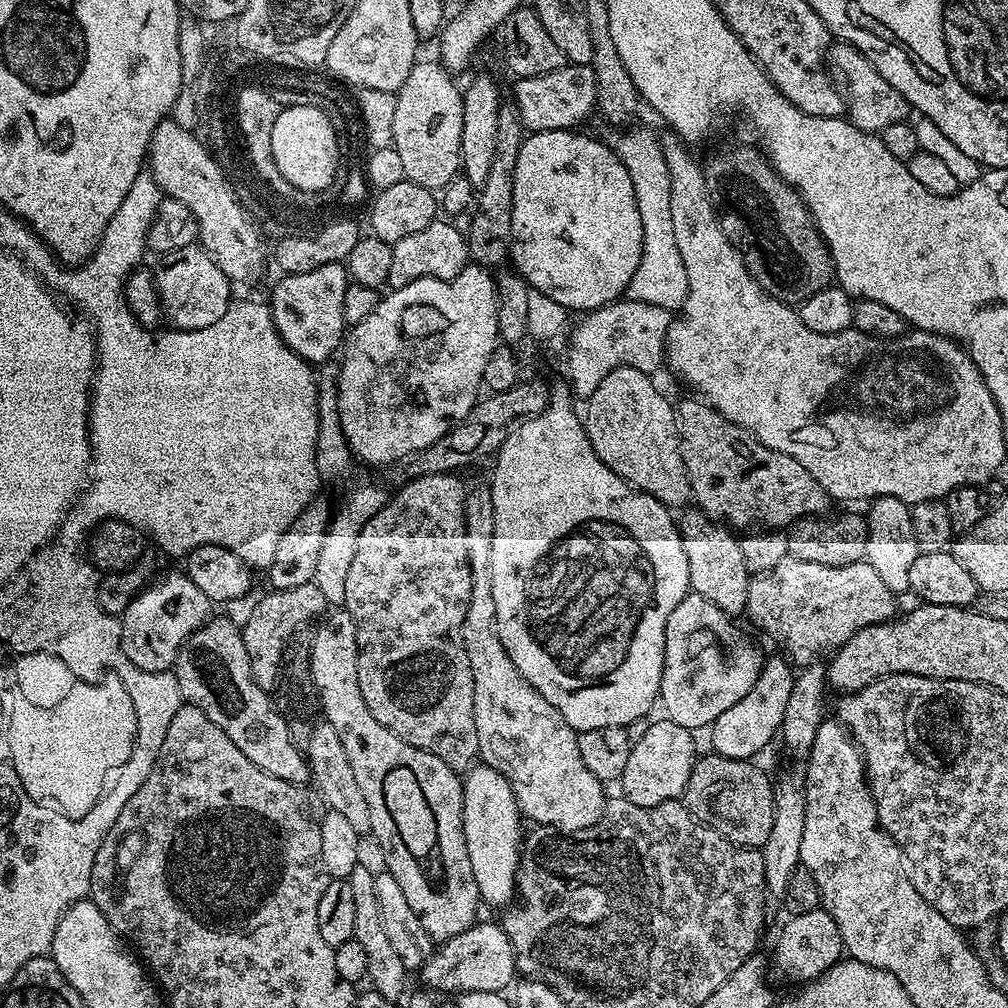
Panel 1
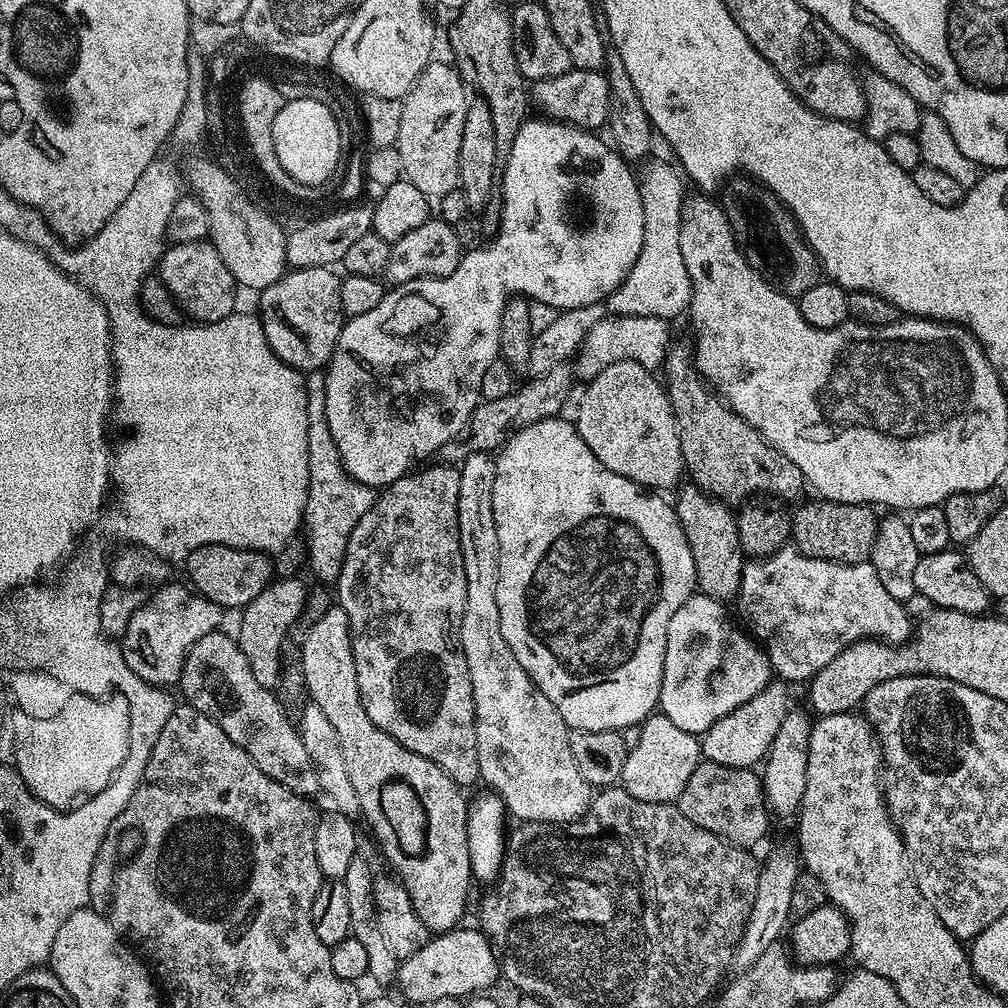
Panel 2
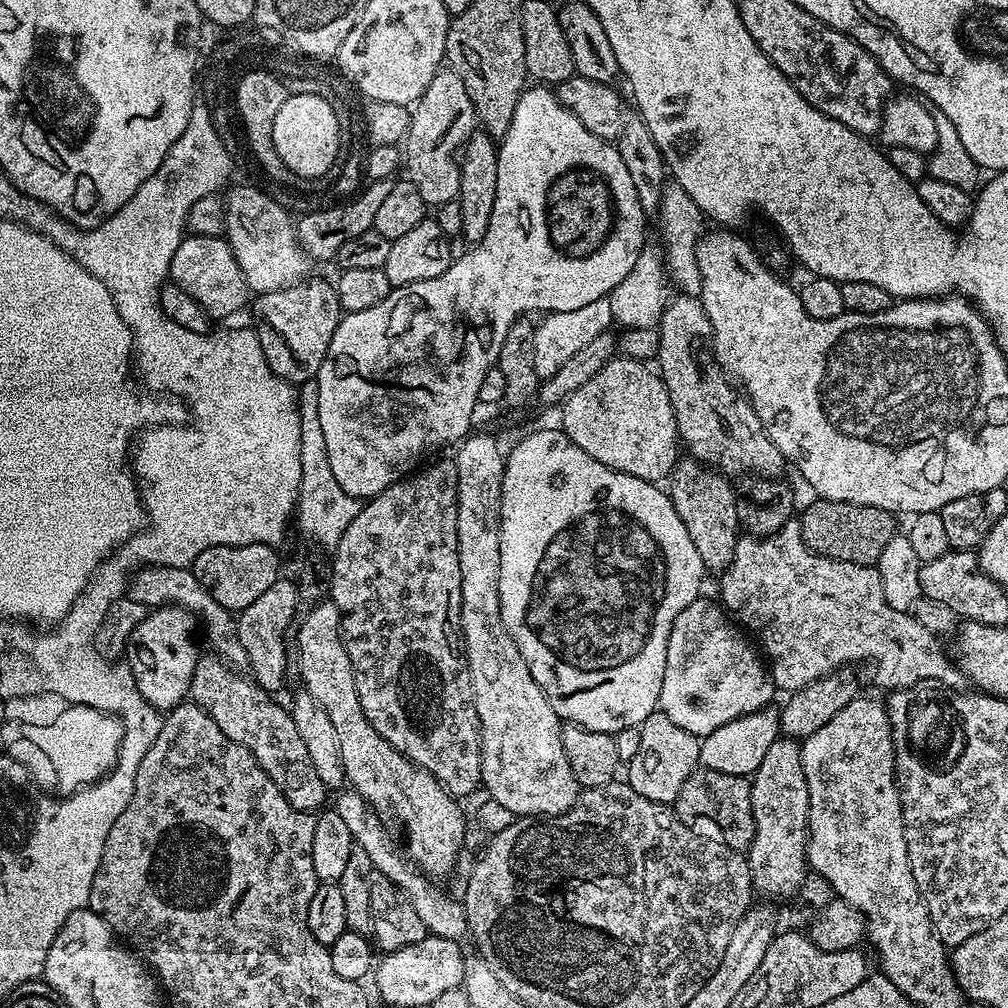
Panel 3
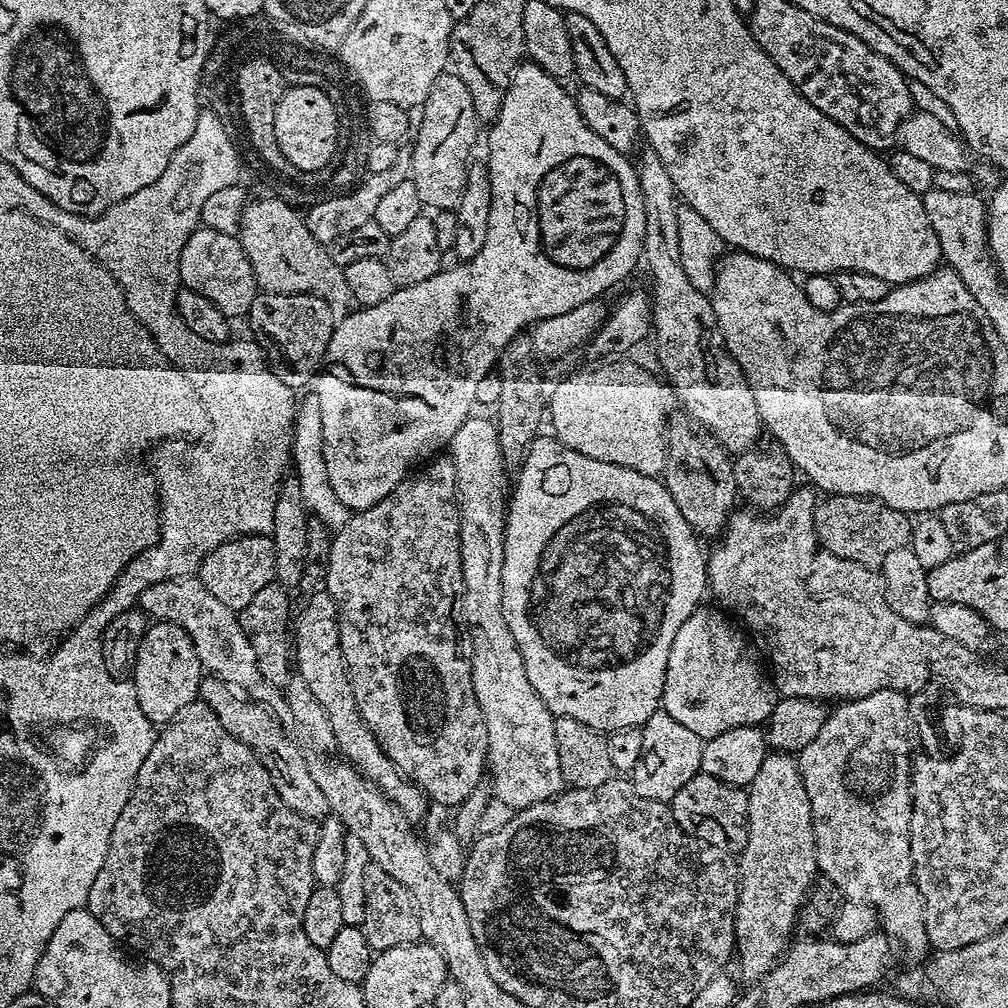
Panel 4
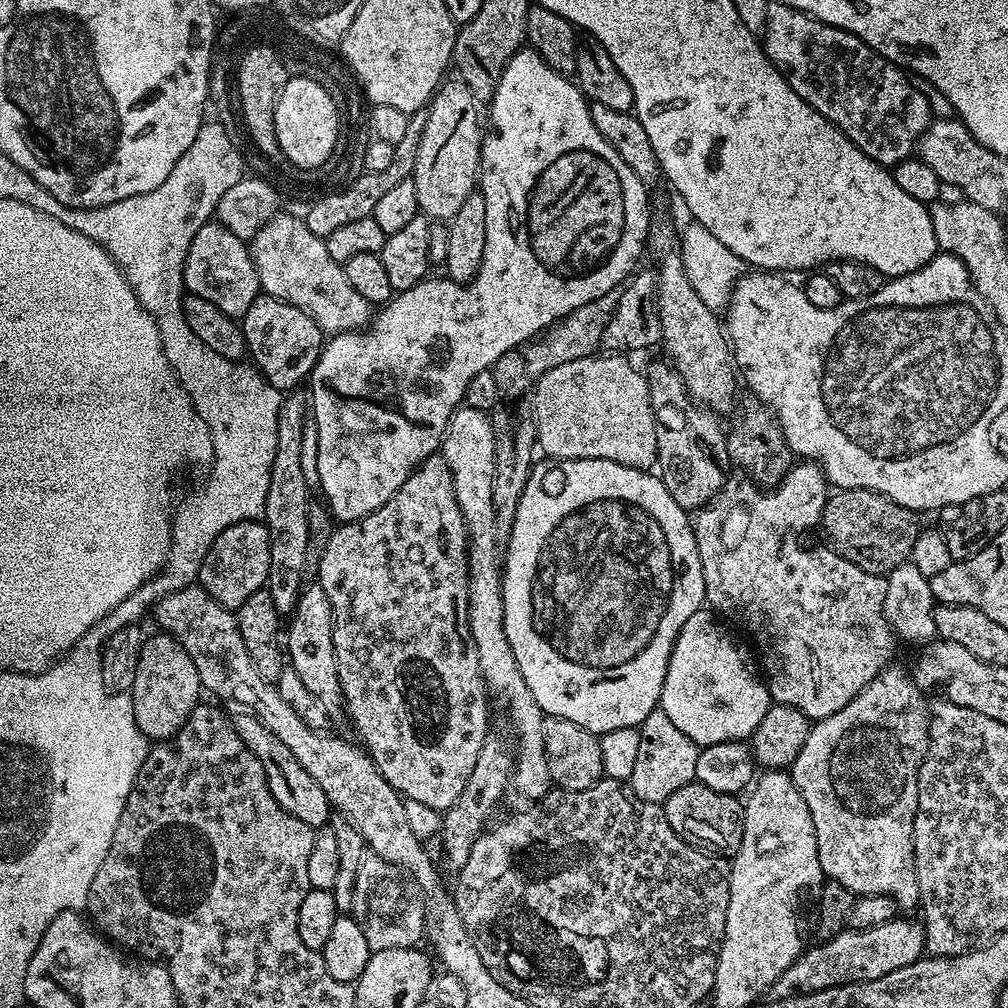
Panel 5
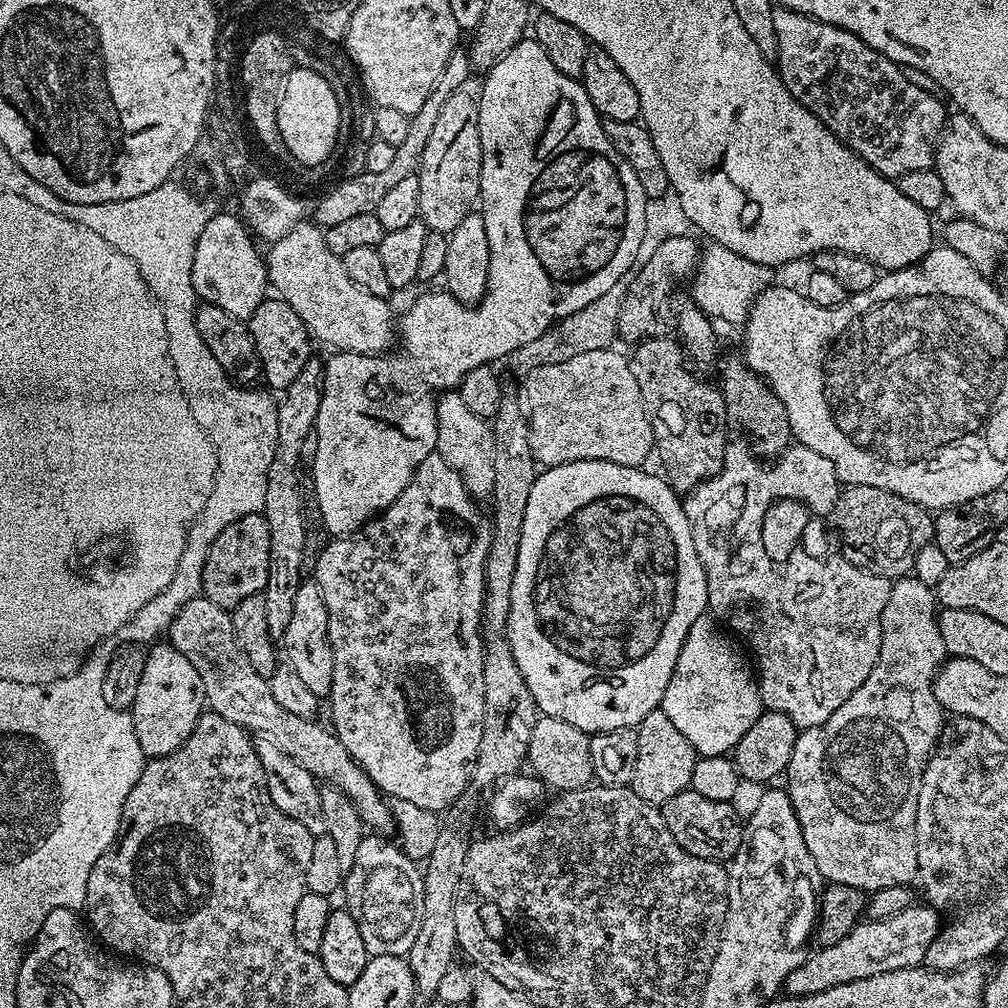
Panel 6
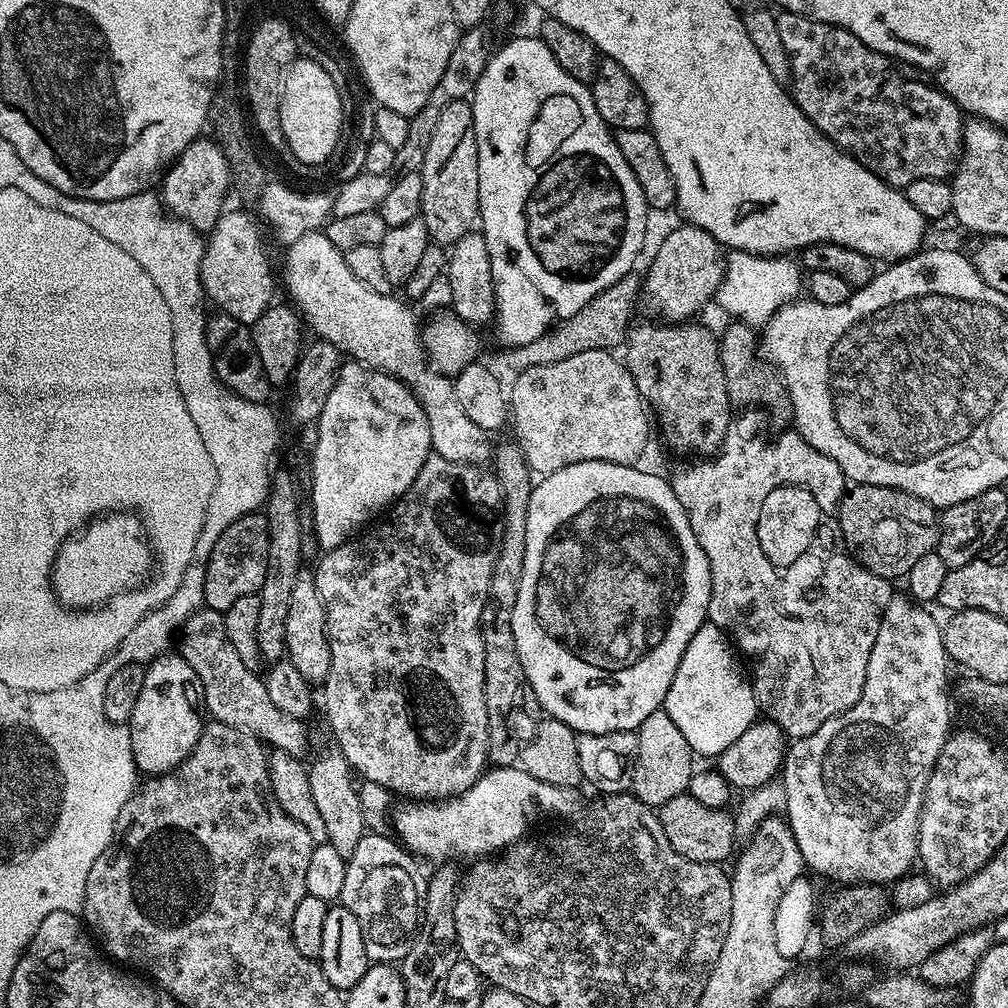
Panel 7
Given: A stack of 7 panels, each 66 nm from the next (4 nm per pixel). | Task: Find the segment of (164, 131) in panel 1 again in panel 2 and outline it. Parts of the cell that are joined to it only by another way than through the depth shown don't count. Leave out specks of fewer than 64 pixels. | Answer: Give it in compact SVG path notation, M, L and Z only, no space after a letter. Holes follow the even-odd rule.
M204 165L195 171L194 190L200 191L201 196L207 201L208 208L211 208L215 224L208 229L208 236L210 243L218 250L222 262L226 262L226 270L230 270L241 289L263 290L284 276L280 273L280 264L283 263L280 232L264 213L257 212L256 208L252 207L248 202L249 193L242 184L240 186L239 182L232 178L234 176L231 171L208 168L208 165Z

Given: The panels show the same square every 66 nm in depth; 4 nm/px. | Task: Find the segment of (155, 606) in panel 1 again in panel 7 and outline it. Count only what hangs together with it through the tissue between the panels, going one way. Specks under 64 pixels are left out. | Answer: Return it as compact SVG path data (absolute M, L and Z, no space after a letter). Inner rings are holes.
M178 654L156 657L144 669L142 690L126 725L137 773L151 778L179 766L194 750L205 723L204 691L190 662Z

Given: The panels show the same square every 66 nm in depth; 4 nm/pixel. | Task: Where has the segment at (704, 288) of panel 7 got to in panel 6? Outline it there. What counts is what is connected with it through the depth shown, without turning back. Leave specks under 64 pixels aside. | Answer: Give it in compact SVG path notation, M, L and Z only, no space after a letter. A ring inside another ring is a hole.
M691 235L667 238L658 247L650 262L638 273L622 298L621 313L618 314L618 336L625 340L628 346L635 346L641 340L648 340L652 336L665 335L670 321L674 316L673 300L676 287L687 281L696 271L696 261L699 260L702 251L701 245L691 240Z

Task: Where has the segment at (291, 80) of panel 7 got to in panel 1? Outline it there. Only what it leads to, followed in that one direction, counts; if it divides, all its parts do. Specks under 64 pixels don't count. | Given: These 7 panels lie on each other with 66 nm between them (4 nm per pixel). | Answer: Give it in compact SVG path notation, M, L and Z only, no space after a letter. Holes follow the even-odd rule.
M312 102L292 104L289 108L288 105L281 107L278 122L274 122L274 135L270 146L274 146L274 162L278 162L278 170L282 174L282 178L286 178L286 182L290 182L290 186L306 192L320 191L332 185L336 167L342 161L342 149L340 143L336 141L336 131L330 118Z

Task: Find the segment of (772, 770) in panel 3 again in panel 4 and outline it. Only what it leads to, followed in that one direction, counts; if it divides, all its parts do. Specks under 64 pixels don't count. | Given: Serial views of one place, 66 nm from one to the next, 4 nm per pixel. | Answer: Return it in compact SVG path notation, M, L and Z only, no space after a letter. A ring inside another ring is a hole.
M769 751L758 774L754 774L746 788L748 794L748 837L746 846L738 854L740 889L736 903L736 945L734 956L740 959L739 979L755 982L765 976L776 961L784 955L793 939L792 928L797 927L804 898L818 878L816 866L816 839L812 825L810 798L802 782L800 761L787 752Z

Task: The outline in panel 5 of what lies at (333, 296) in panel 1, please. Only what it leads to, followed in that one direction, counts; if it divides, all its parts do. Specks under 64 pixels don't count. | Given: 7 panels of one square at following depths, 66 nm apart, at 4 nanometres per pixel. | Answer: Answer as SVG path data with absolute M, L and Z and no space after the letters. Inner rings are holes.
M263 294L250 302L250 310L246 310L242 318L242 327L247 355L253 360L251 363L260 367L257 368L259 375L281 390L295 389L311 377L320 349L326 343L325 333L320 331L310 314L298 310L298 306Z

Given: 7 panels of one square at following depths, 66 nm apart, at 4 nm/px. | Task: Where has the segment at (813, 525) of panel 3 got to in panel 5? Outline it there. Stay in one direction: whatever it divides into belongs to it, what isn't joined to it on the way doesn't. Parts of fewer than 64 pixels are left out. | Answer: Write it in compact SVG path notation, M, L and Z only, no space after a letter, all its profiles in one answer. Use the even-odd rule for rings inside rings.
M842 488L829 495L824 512L820 515L820 524L828 535L831 551L837 552L846 562L858 566L875 576L884 576L897 566L905 563L914 550L914 542L918 542L918 534L922 531L917 513L911 512L906 506L898 506L890 498L878 494L874 490L861 488Z

